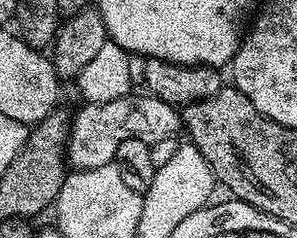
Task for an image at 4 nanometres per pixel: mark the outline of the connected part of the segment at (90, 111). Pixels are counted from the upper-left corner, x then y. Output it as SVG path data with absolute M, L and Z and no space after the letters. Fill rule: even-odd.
M131 92L122 99L107 102L92 102L83 105L79 114L73 115L70 123L70 139L66 142L66 158L71 167L91 170L113 163L116 148L124 140L144 140L157 144L169 134L183 129L182 116L177 106L170 106L164 100L154 98L149 92Z

